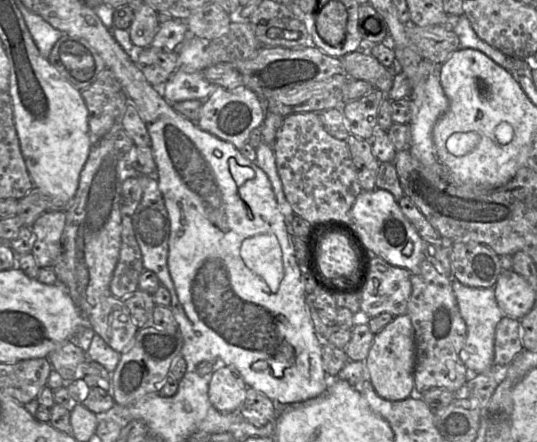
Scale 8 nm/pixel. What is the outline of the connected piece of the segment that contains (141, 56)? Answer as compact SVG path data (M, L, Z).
M133 44L129 53L147 81L154 87L162 87L177 67L178 52L156 47L138 48Z

